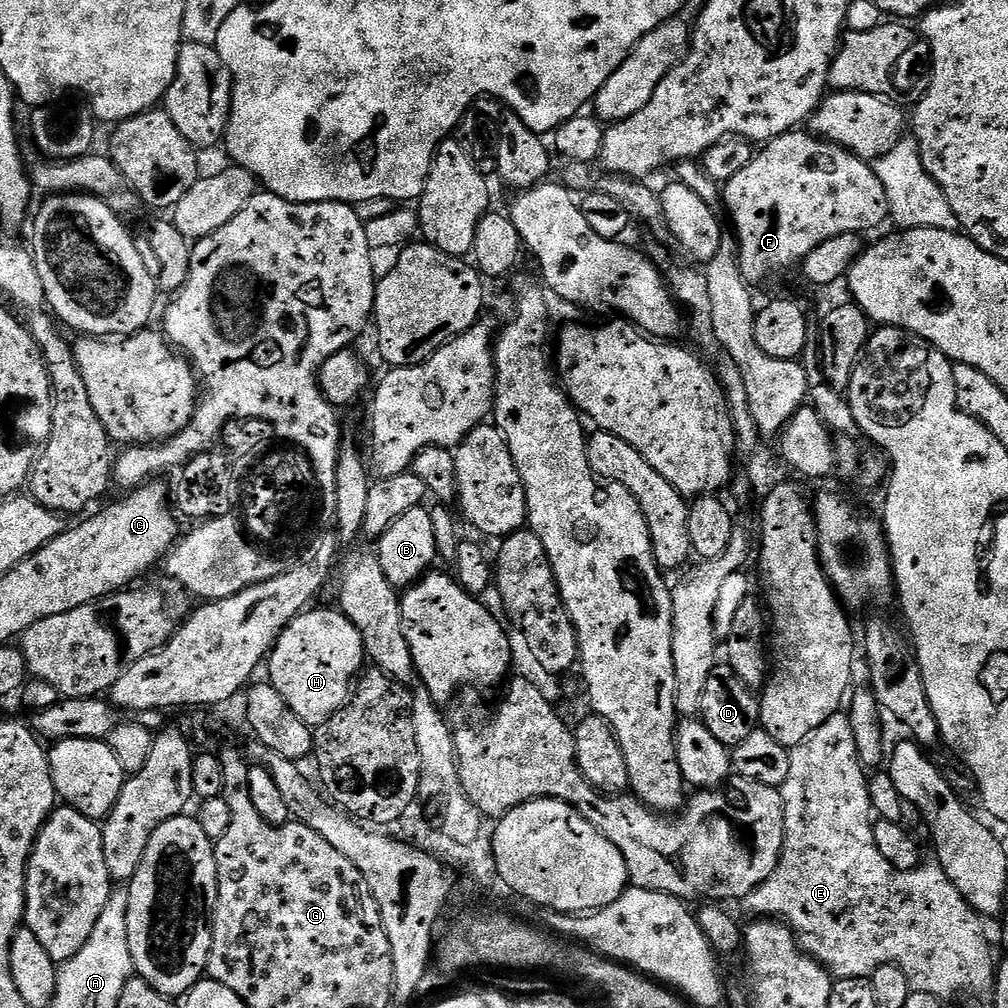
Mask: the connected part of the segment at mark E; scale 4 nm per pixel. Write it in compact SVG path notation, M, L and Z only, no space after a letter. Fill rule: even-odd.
M843 711L836 712L814 734L810 734L790 751L790 774L786 774L786 782L780 790L780 797L784 803L784 849L780 855L778 866L770 878L745 896L742 901L742 907L756 918L779 918L787 924L793 932L798 934L801 948L808 953L812 959L817 960L826 971L832 973L836 980L863 980L870 978L878 966L887 964L896 964L906 974L913 992L930 994L941 1002L947 1002L951 996L977 996L984 1000L993 995L996 990L996 974L998 971L998 960L992 957L992 948L988 945L988 932L984 929L981 913L975 912L968 899L946 878L946 874L938 866L921 866L914 870L898 870L892 868L886 858L882 858L882 850L878 850L878 842L874 840L874 813L872 802L870 800L870 790L868 789L869 777L866 775L866 769L860 762L858 746L854 742L854 726L850 726L850 718Z

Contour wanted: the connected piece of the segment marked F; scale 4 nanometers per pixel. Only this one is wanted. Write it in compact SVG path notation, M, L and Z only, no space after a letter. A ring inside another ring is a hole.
M793 130L767 141L764 148L755 153L749 165L739 174L734 174L722 188L722 204L728 207L736 242L740 246L740 272L749 285L756 286L759 280L784 272L791 264L799 265L814 249L822 246L838 234L859 232L867 234L871 228L889 219L886 190L878 182L875 167L861 160L838 144L820 139L808 130Z

